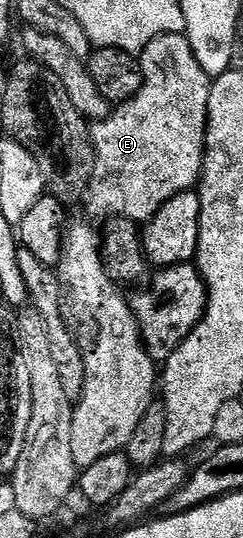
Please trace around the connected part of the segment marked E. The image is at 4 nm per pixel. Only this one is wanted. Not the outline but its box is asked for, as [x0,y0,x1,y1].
[87,33,212,224]

